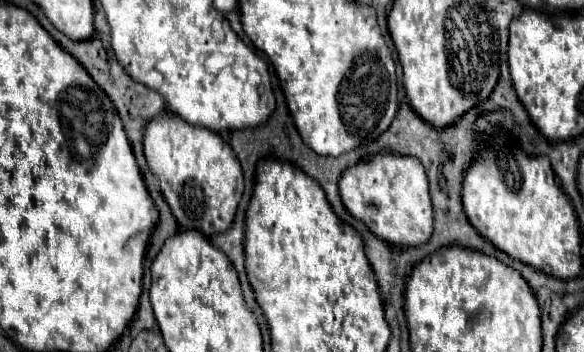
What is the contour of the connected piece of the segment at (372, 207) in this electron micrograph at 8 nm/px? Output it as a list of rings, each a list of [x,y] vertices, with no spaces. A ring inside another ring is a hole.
[[[383,152],[349,166],[339,180],[339,194],[345,208],[363,220],[377,238],[393,246],[417,246],[433,234],[433,208],[429,182],[421,160]]]

